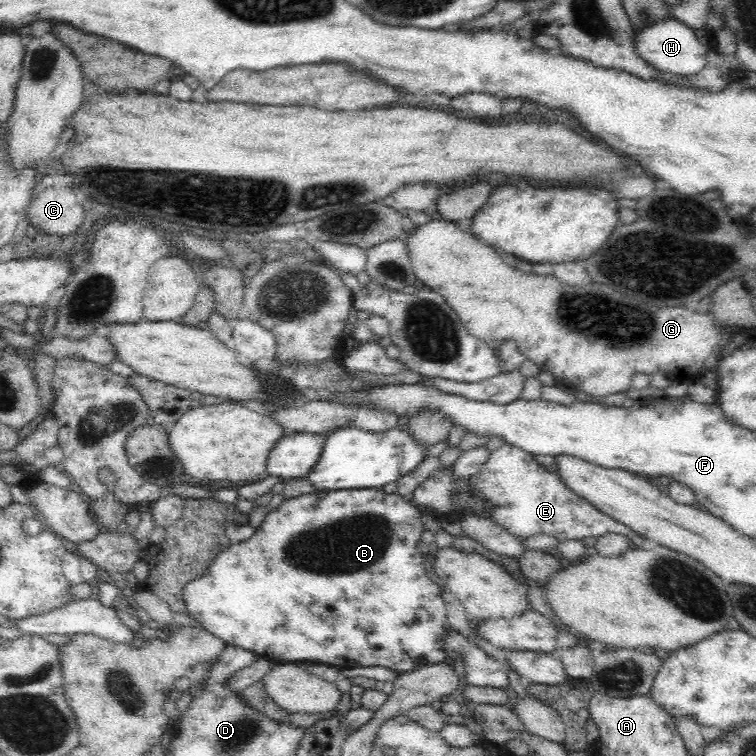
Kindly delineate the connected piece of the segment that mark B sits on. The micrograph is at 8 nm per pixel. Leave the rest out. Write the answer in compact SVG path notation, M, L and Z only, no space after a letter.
M382 489L315 491L284 500L278 508L265 516L251 538L231 544L226 550L219 552L205 575L186 584L182 594L187 613L199 622L200 627L226 641L228 645L251 650L258 657L278 662L303 665L320 662L340 670L355 666L384 666L398 673L405 673L428 663L436 664L449 660L448 654L438 646L447 627L446 603L440 596L439 586L426 575L426 568L422 563L424 558L421 536L426 530L422 517L423 514L412 501L406 500L398 493L386 494Z

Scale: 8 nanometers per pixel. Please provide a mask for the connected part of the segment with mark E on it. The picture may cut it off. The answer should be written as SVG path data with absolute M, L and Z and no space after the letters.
M508 443L490 452L482 470L470 477L467 483L468 490L483 504L487 518L520 540L535 534L554 535L559 541L588 537L594 540L608 533L635 537L626 525L572 493L556 472L545 470L530 453Z

